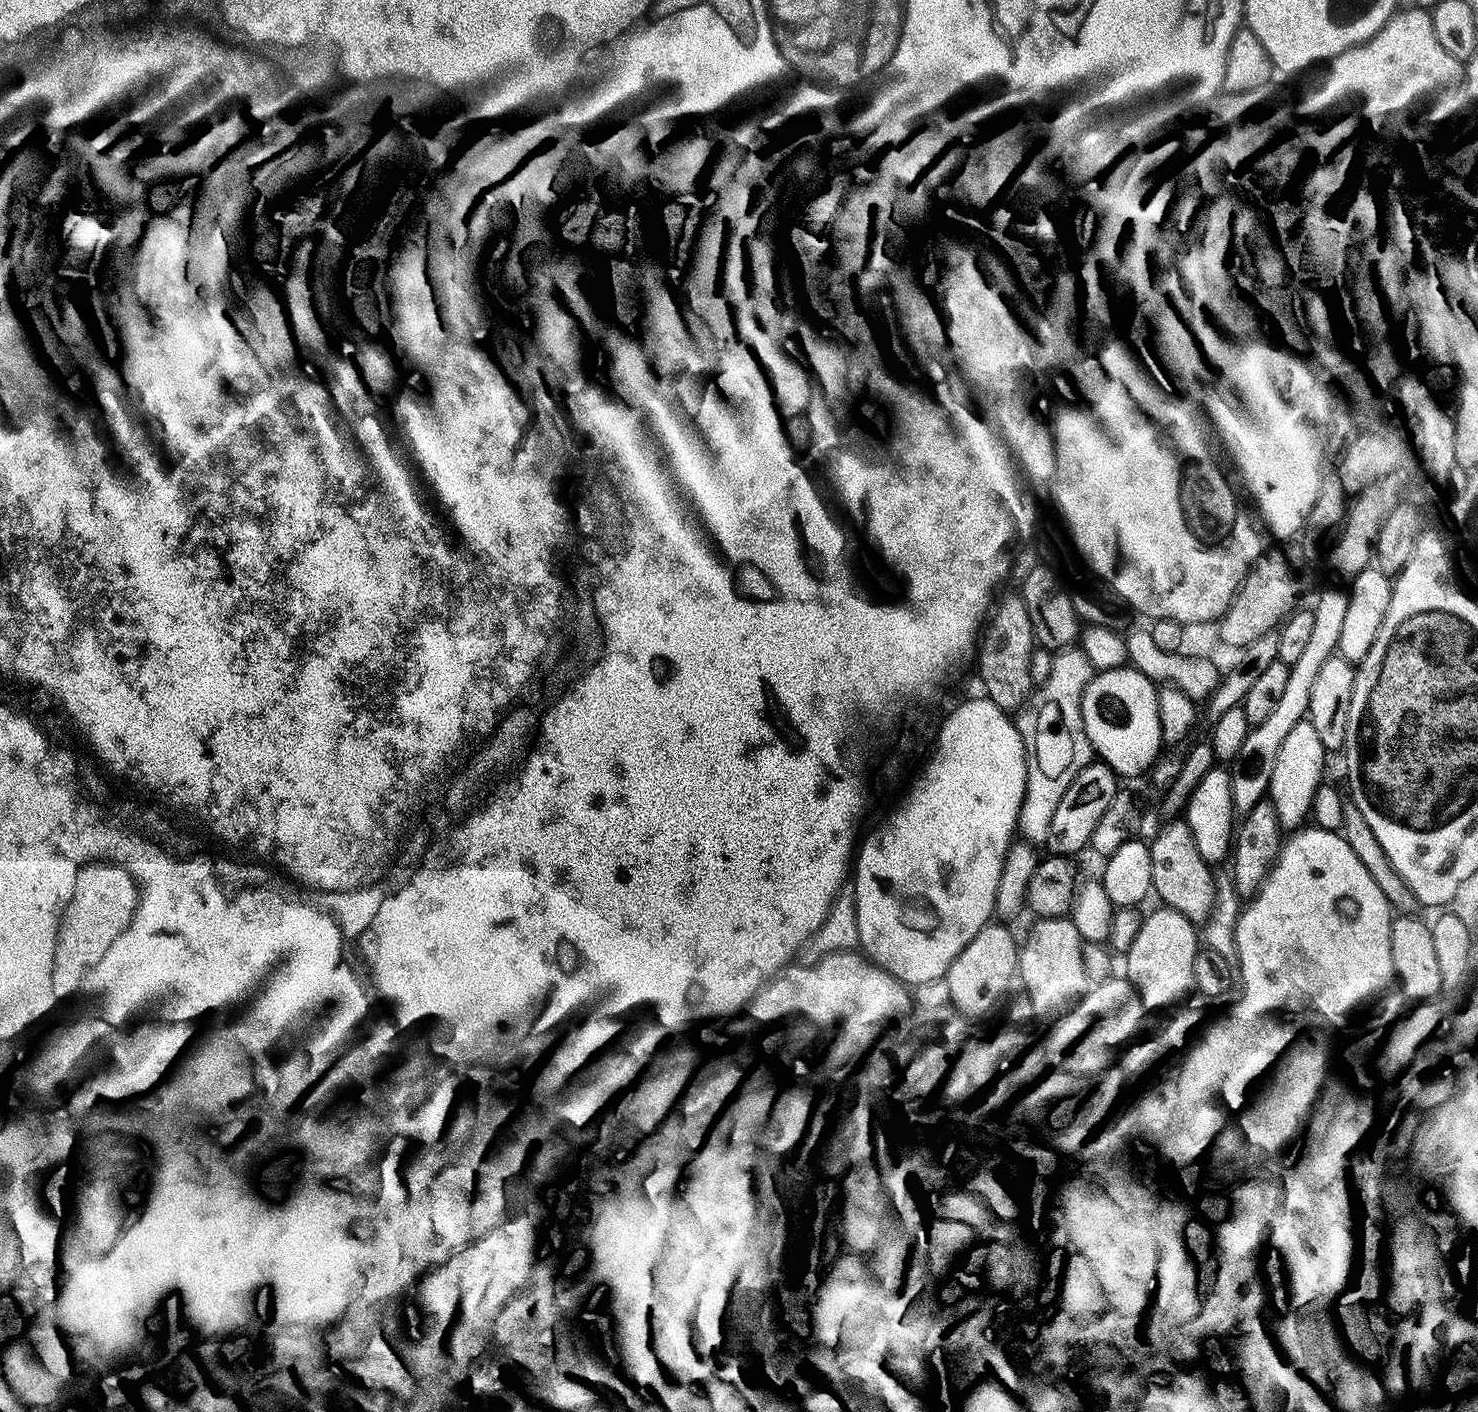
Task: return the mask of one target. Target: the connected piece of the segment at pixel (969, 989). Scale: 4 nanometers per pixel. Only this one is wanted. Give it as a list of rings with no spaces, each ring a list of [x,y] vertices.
[[[989,922],[970,938],[968,945],[950,962],[946,979],[953,1009],[965,1018],[984,1016],[1000,1000],[1018,972],[1018,940],[1012,937],[1007,923]]]

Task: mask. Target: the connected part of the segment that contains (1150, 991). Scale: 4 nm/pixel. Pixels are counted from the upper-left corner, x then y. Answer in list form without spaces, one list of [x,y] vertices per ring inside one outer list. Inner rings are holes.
[[[1156,906],[1149,916],[1145,915],[1140,922],[1140,929],[1126,953],[1128,973],[1126,979],[1136,993],[1145,1009],[1168,1008],[1179,1005],[1188,992],[1193,991],[1194,958],[1198,951],[1196,944],[1197,925],[1188,920],[1178,910],[1167,906]]]

